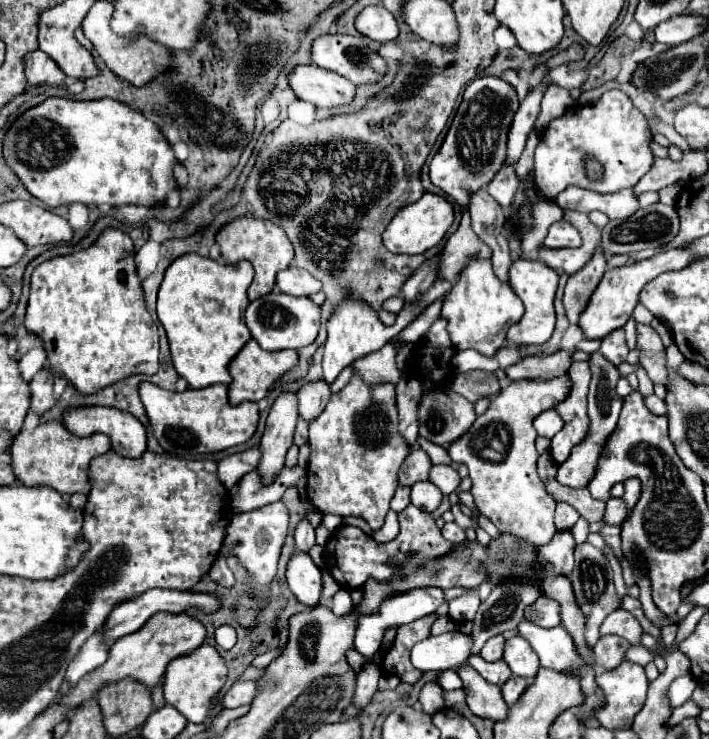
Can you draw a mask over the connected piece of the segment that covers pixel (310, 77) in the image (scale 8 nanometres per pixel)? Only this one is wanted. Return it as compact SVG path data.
M298 65L288 75L288 81L300 99L324 109L348 105L356 95L356 85L346 77L312 65Z

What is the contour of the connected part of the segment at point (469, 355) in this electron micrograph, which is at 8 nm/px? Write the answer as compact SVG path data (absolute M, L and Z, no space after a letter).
M458 351L458 355L454 357L454 369L456 371L474 371L474 369L496 371L498 361L496 357L484 357L478 351Z

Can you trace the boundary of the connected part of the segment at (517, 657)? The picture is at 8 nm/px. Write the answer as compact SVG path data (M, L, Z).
M520 635L506 641L504 661L508 663L508 667L512 669L514 675L524 677L524 679L534 679L538 669L540 669L538 655L530 647L530 643Z

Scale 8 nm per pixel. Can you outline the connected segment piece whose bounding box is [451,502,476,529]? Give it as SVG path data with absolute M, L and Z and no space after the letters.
M460 502L453 505L451 511L454 515L454 521L459 527L462 527L462 529L476 529L476 525L474 525L471 518L462 513Z

